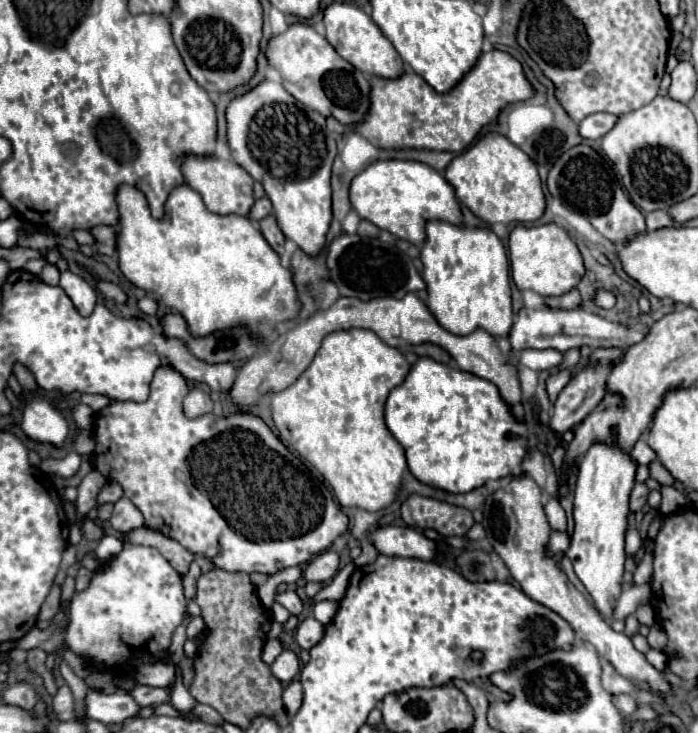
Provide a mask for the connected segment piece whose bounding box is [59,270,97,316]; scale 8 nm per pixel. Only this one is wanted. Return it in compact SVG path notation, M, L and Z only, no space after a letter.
M65 270L61 274L61 282L59 286L65 290L65 294L71 298L73 306L77 308L77 312L81 316L89 316L97 304L97 294L95 290L81 278L77 276L75 272L71 270Z

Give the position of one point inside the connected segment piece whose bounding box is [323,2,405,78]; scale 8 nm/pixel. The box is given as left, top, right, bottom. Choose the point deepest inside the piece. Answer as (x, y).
(350, 31)

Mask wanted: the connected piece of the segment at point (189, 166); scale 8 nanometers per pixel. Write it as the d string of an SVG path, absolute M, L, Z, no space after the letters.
M187 156L183 162L185 182L203 196L205 206L213 214L239 214L247 216L255 198L253 198L253 178L239 166L223 158L213 156Z

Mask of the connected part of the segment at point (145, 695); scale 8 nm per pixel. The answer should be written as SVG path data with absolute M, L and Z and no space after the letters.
M137 684L129 694L137 700L139 706L153 706L153 704L169 702L169 694L163 688L153 688L153 686Z

